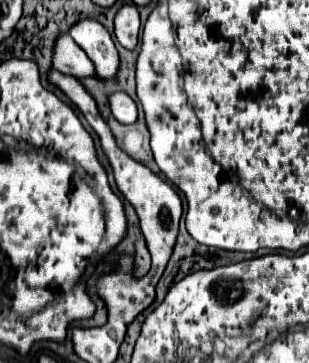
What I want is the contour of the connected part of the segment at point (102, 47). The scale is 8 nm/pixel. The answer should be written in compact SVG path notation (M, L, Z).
M85 20L73 26L71 38L85 50L97 68L97 76L103 80L115 78L119 72L119 54L109 30L97 20Z

